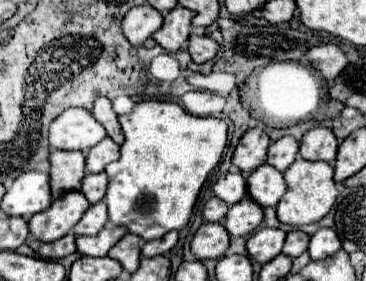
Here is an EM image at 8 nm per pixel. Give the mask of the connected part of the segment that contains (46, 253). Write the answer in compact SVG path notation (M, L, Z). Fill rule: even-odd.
M68 233L66 237L58 239L58 241L52 241L52 243L42 243L42 241L34 241L34 239L28 239L28 245L42 257L42 259L62 259L70 253L76 251L76 235L74 233Z

